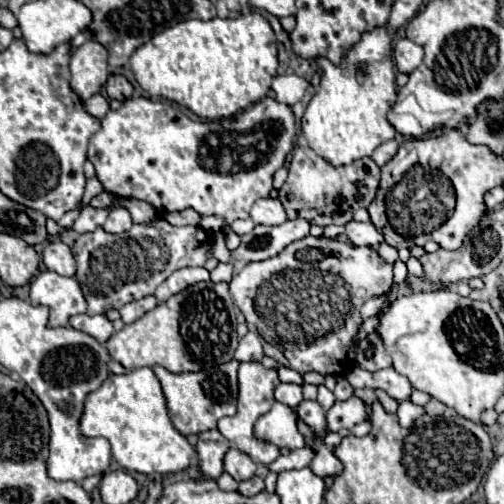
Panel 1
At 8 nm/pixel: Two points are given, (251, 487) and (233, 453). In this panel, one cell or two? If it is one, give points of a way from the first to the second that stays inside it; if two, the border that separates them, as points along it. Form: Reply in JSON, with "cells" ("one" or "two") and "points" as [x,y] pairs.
{"cells":"two","points":[[240,482],[246,481],[247,479],[251,479],[251,477],[254,477],[258,473]]}

